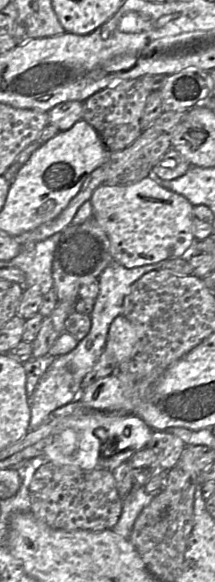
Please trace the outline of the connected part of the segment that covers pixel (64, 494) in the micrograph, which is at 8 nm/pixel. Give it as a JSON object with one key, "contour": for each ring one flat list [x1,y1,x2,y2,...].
{"contour":[[46,460,34,473,30,486,30,512,35,518,53,529,93,532,112,529,122,512,122,499,116,488,112,471,107,469,83,470,58,465]]}

